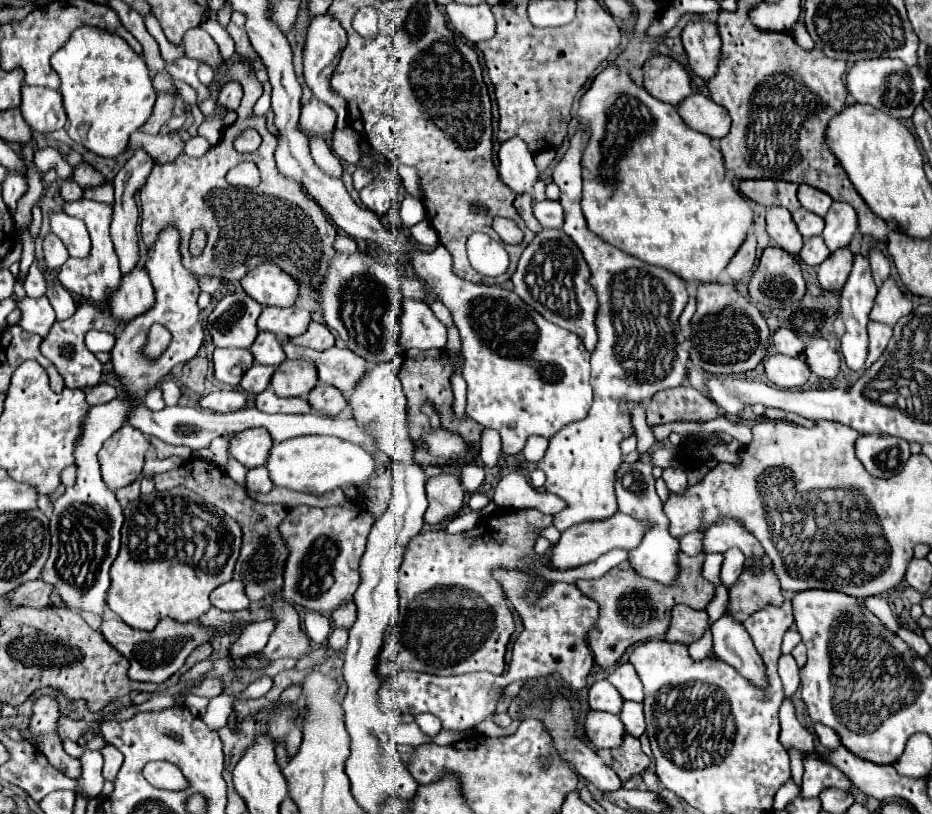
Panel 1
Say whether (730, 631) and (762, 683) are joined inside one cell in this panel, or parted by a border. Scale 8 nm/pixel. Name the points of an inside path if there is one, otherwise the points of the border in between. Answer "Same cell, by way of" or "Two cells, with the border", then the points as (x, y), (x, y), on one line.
Same cell, by way of (747, 658)

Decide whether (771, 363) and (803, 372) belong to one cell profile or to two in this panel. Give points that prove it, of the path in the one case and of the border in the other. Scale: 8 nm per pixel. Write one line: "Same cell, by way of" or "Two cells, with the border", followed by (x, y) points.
Same cell, by way of (787, 366)

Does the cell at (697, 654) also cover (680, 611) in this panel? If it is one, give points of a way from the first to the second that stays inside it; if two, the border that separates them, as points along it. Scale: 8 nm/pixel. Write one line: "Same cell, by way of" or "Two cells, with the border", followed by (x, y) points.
Two cells, with the border (687, 646), (691, 645), (693, 642), (700, 640), (707, 631), (707, 629), (711, 627)

